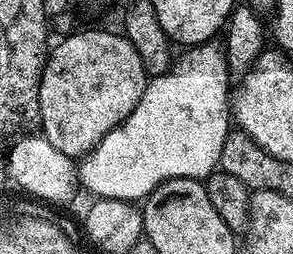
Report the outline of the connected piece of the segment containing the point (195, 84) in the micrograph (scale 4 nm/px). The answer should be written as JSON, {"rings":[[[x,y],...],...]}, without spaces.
{"rings":[[[210,42],[200,43],[198,47],[182,53],[184,55],[172,62],[166,75],[148,78],[145,93],[141,93],[141,101],[137,101],[133,113],[129,113],[119,127],[113,128],[97,146],[78,160],[77,179],[82,190],[84,187],[92,191],[92,196],[101,199],[142,201],[165,181],[202,180],[219,167],[221,145],[225,145],[229,130],[229,68],[225,62],[225,51],[222,46]]]}

